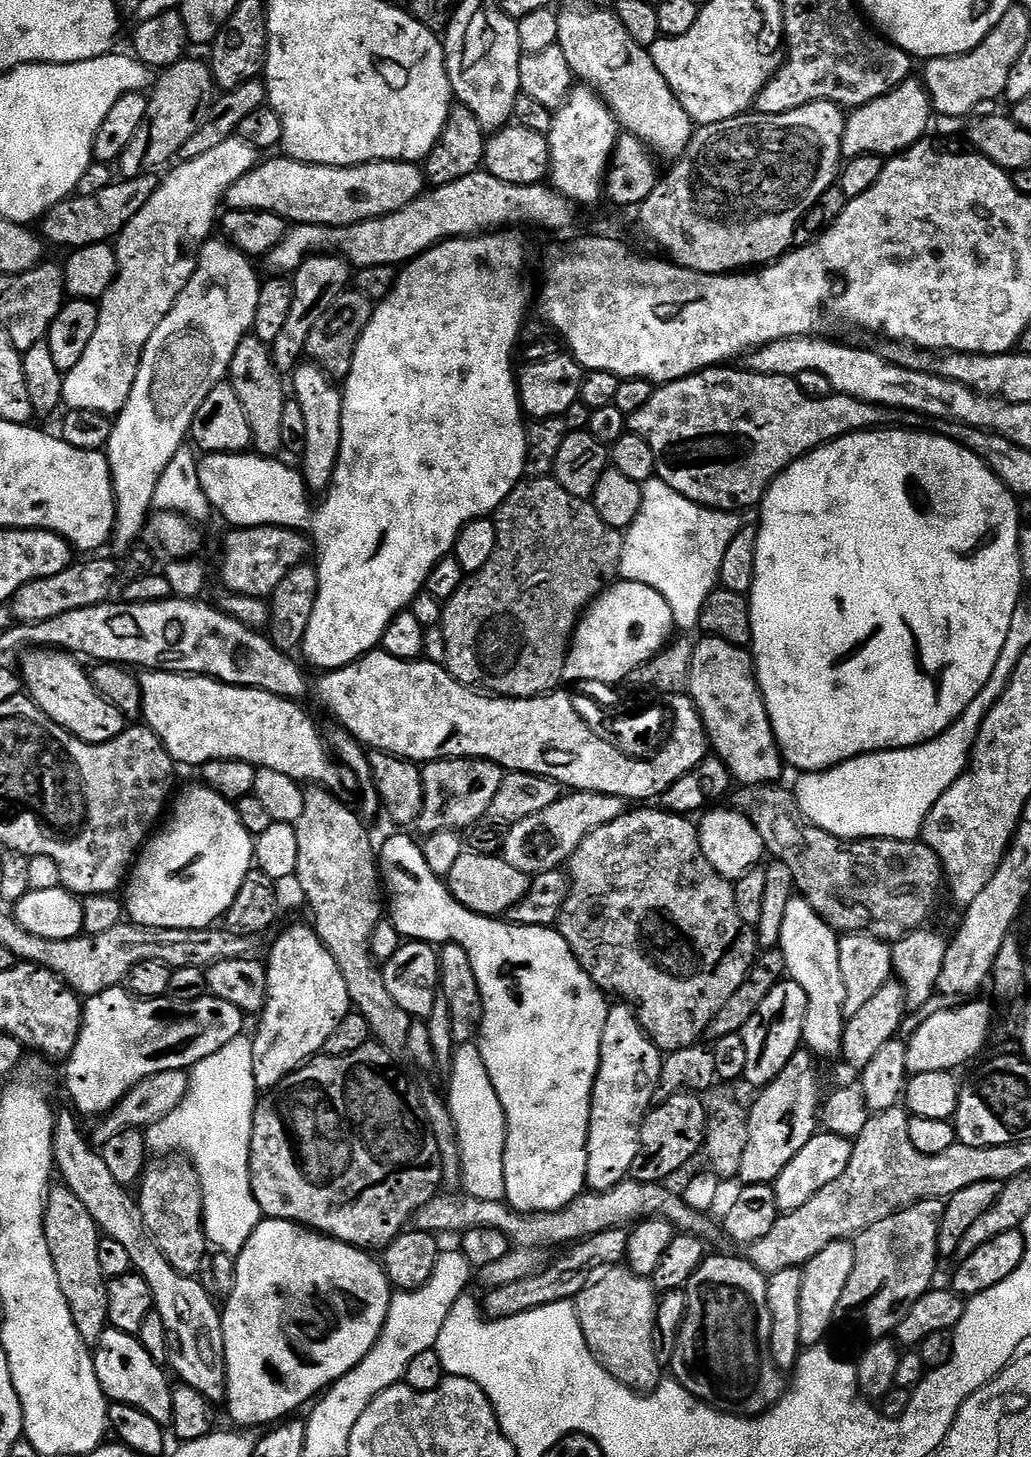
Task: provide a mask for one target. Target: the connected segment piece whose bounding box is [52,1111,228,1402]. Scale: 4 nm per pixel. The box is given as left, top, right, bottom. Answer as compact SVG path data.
M71 1111L68 1112L57 1115L52 1135L55 1171L59 1179L60 1176L64 1179L61 1180L63 1187L69 1188L82 1201L82 1206L90 1210L90 1218L94 1218L101 1233L107 1239L119 1242L126 1254L130 1254L132 1271L146 1278L146 1286L150 1286L153 1309L162 1318L168 1331L170 1347L167 1363L172 1364L173 1373L176 1371L180 1375L177 1376L179 1383L194 1386L194 1390L198 1390L198 1394L206 1394L208 1400L223 1401L228 1394L228 1371L224 1361L224 1322L218 1304L216 1308L217 1301L213 1293L207 1287L204 1289L196 1276L182 1274L174 1270L170 1262L166 1262L166 1254L158 1250L142 1222L137 1197L133 1193L131 1196L128 1193L131 1191L110 1175L103 1155L90 1143L86 1132L84 1136L83 1130L76 1125L77 1117Z

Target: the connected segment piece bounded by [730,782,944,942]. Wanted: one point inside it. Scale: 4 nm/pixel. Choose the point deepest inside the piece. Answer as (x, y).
(886, 888)

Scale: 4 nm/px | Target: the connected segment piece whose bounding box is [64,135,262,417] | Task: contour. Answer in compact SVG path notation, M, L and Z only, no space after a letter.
M235 135L226 138L226 142L221 142L219 146L214 146L214 150L206 150L206 154L201 154L198 158L177 163L171 169L173 172L165 180L161 179L157 183L150 202L146 202L146 206L142 206L142 210L138 210L138 214L130 218L130 222L115 241L116 277L106 294L98 301L100 313L98 327L94 329L94 338L90 338L90 346L86 346L78 366L64 373L64 404L68 408L94 410L110 417L115 417L123 410L130 398L130 390L134 390L134 378L138 378L142 350L146 350L150 334L158 330L162 318L170 314L178 294L182 294L186 282L190 282L201 247L207 244L213 235L212 227L215 224L217 227L218 213L230 186L234 186L234 182L238 182L242 174L255 168L261 160L261 149L250 146L250 142Z

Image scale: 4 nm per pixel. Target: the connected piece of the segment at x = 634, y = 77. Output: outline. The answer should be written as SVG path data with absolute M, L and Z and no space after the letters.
M564 8L558 12L558 38L562 54L570 62L570 70L573 77L581 85L592 88L608 103L608 109L616 116L616 123L627 135L638 137L648 147L653 157L661 161L675 162L685 155L688 150L688 143L692 141L694 125L690 114L678 102L674 90L666 86L666 78L658 74L658 70L652 61L652 53L647 48L638 46L626 26L616 17L615 11L604 8Z

